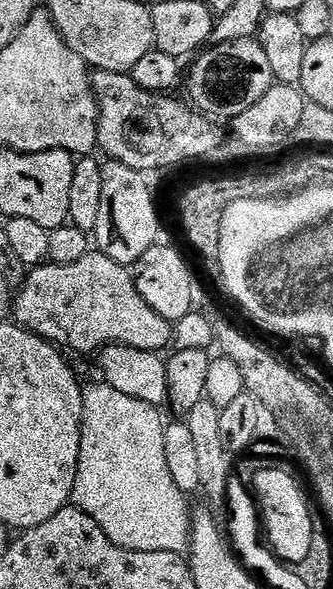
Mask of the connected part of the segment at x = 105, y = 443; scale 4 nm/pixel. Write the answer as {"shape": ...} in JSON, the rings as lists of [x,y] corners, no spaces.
{"shape":[[[88,384],[83,391],[83,442],[74,508],[90,515],[117,547],[186,554],[193,513],[165,463],[165,421],[159,418],[160,410],[121,395],[112,385],[98,384]]]}

